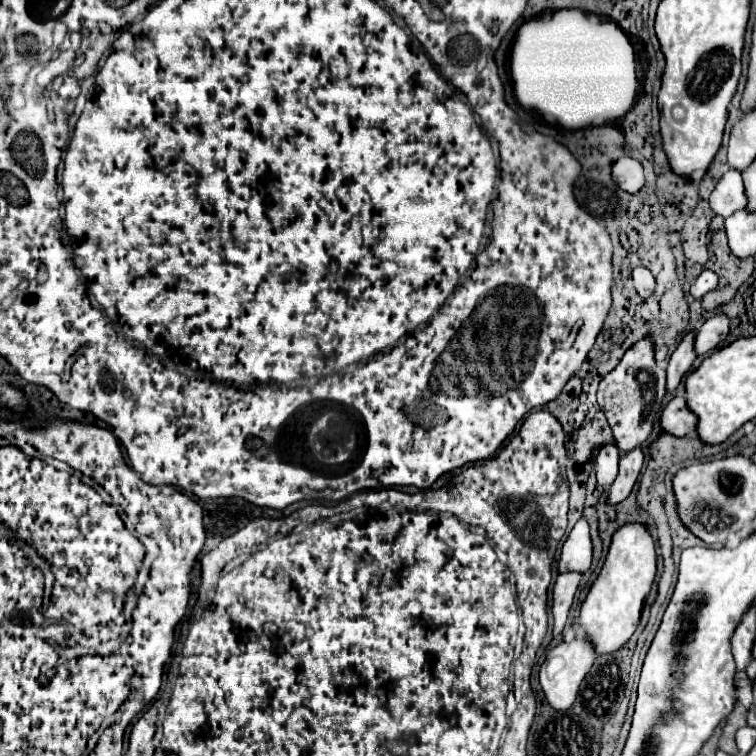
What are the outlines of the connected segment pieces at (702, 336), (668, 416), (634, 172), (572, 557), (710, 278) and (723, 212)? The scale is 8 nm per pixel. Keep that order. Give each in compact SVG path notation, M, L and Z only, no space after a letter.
M715 315L703 323L703 327L695 335L695 353L707 355L709 351L717 349L719 343L729 333L729 319L725 315Z
M677 395L663 409L661 427L675 437L685 437L697 431L697 415L693 415L693 411L687 409L685 399Z
M623 157L613 165L613 175L617 185L627 193L637 193L645 185L645 169L633 157Z
M583 515L571 529L567 541L561 547L559 571L587 571L593 559L593 543L589 535L589 523Z
M705 269L705 271L697 277L697 281L693 283L693 287L691 287L691 291L689 291L689 293L691 293L695 299L701 299L705 293L713 291L713 289L717 287L717 283L719 283L717 273L713 273L713 271Z
M731 169L725 177L719 179L719 183L715 185L709 197L709 205L721 217L729 217L733 215L733 211L745 209L747 199L745 199L745 189L739 171Z

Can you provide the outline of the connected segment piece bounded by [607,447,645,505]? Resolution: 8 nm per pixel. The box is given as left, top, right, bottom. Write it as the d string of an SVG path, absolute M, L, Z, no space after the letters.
M635 447L633 451L627 451L621 455L619 459L619 475L617 479L613 481L611 489L609 489L609 495L607 495L607 503L621 503L633 489L639 473L641 473L641 467L643 467L643 459L645 459L645 453L641 447Z

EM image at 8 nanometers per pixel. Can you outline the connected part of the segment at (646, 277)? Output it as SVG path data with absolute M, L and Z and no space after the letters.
M637 267L637 269L633 271L633 285L635 285L635 289L637 289L637 293L639 293L641 297L651 297L651 295L655 293L657 279L655 279L655 275L653 275L649 269Z

